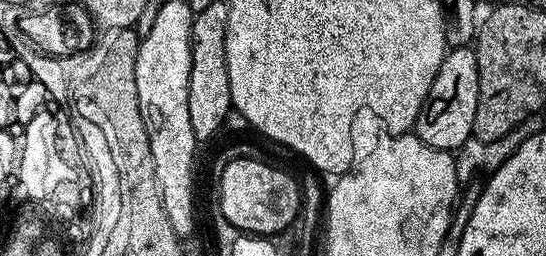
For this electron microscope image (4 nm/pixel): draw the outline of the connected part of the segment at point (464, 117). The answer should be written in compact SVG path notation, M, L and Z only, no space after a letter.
M472 48L449 49L446 52L443 63L435 75L435 83L431 83L431 91L421 108L421 114L417 117L415 135L423 143L427 143L436 149L448 149L456 151L473 137L473 120L477 110L479 99L479 75L477 74L477 54Z

